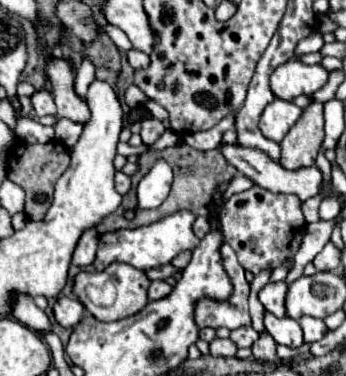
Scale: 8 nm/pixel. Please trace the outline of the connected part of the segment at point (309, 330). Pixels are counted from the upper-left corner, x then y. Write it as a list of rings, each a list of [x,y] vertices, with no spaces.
[[[304,315],[300,319],[300,325],[304,329],[304,341],[310,341],[310,343],[322,339],[326,335],[326,331],[328,331],[322,319],[314,319],[314,317],[308,317],[308,315]]]

